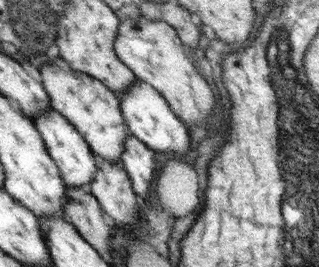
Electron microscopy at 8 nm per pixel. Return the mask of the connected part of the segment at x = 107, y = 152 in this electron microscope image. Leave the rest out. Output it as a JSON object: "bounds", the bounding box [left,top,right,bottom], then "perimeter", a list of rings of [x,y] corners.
{"bounds":[39,63,131,166],"perimeter":[[[46,63],[39,72],[51,108],[57,110],[74,126],[94,154],[121,166],[124,142],[131,132],[121,111],[120,98],[98,79],[74,71],[66,65],[54,66],[53,63]]]}

